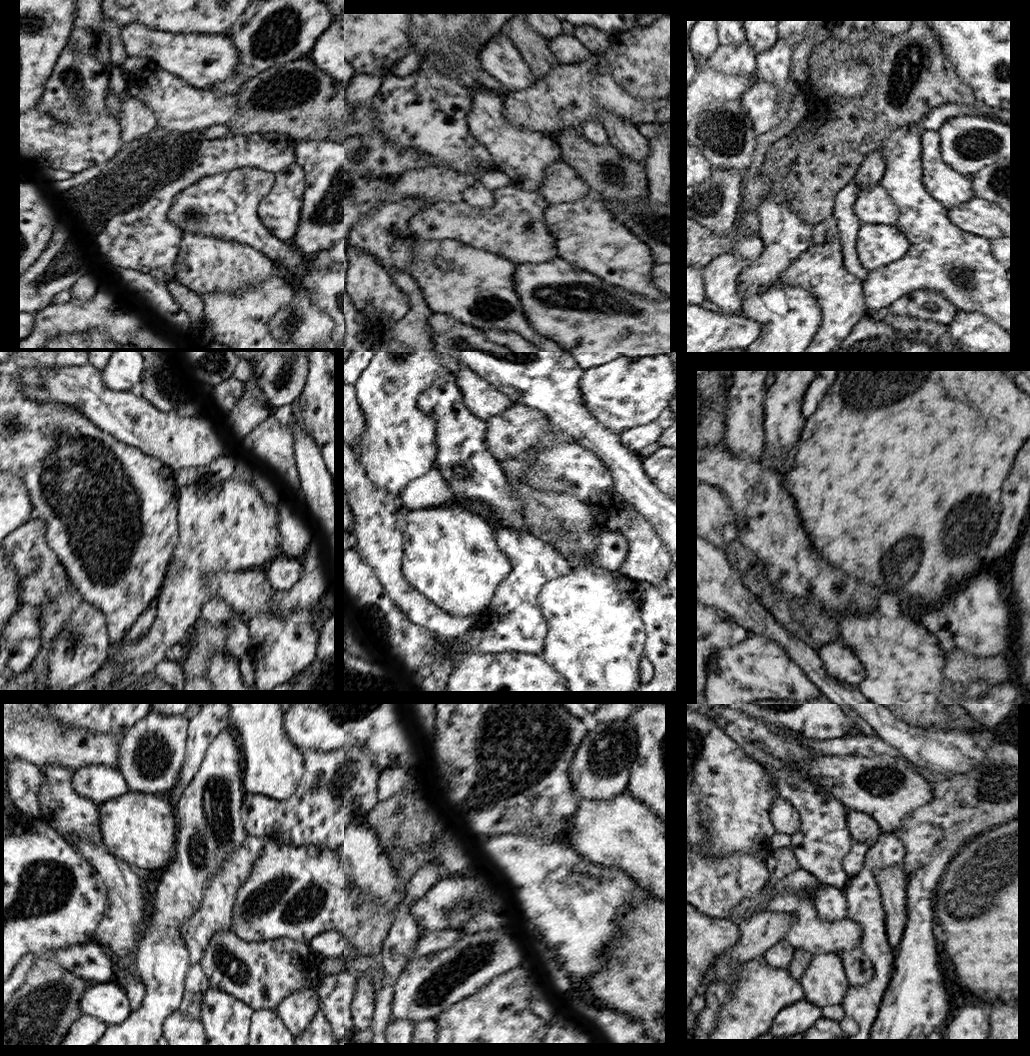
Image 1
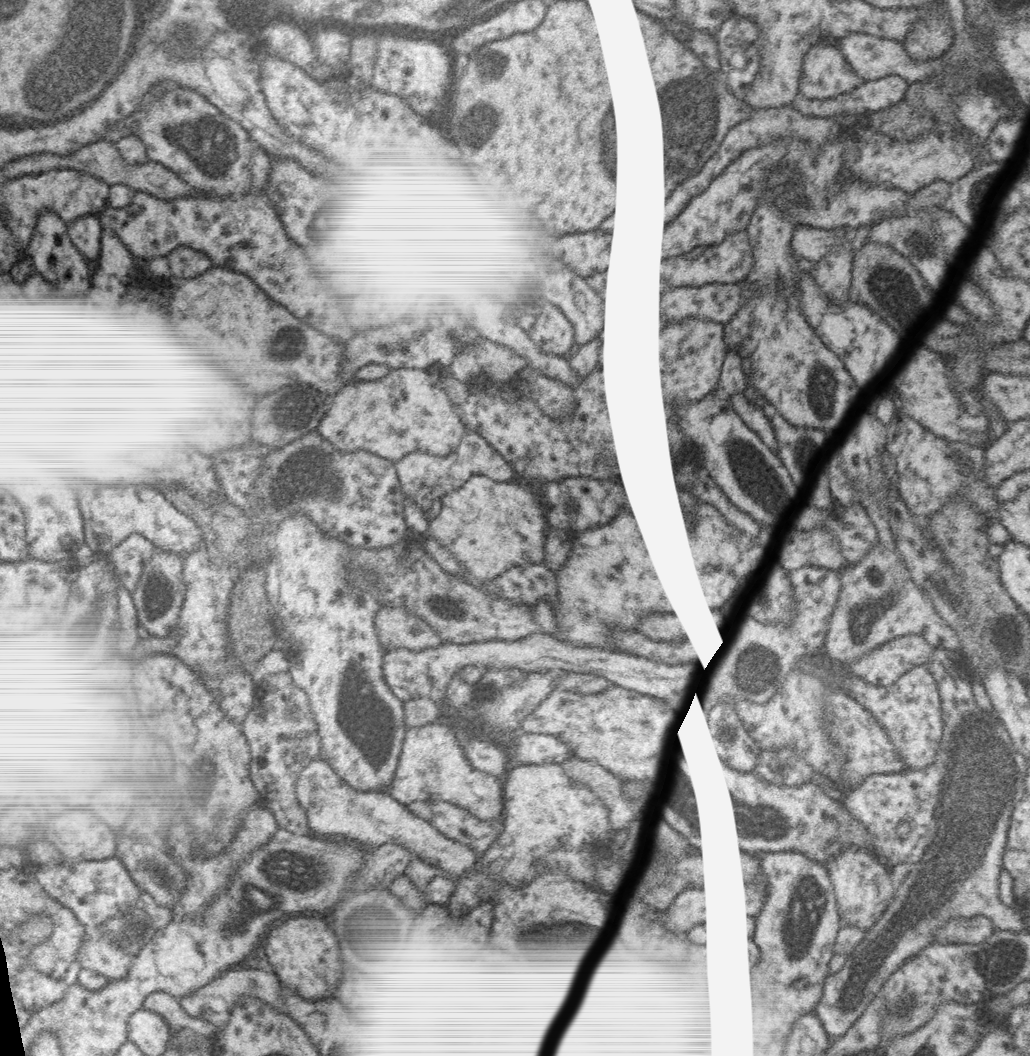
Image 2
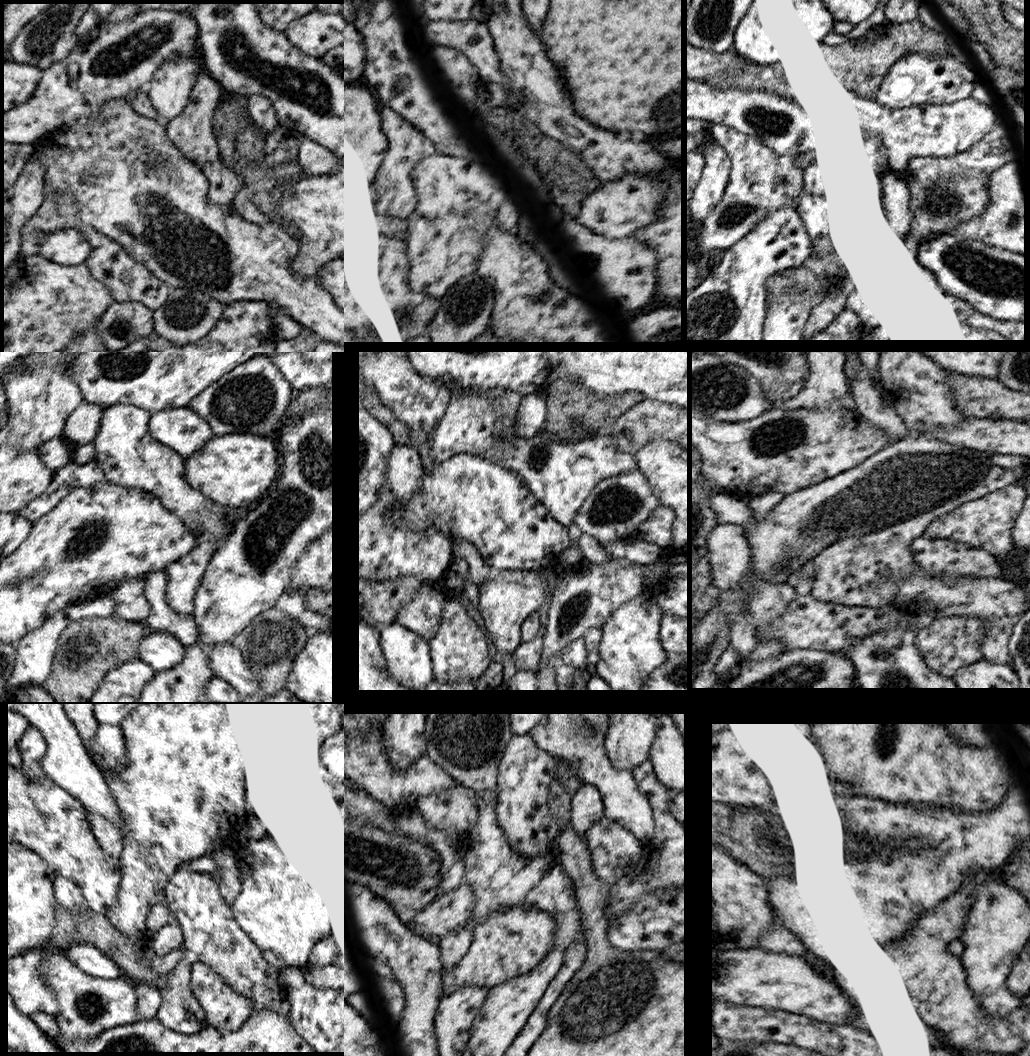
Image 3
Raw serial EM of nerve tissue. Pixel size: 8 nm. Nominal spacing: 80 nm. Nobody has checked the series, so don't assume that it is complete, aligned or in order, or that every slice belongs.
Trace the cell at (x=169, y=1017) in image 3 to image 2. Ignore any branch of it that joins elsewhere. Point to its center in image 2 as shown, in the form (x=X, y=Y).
(x=744, y=659)

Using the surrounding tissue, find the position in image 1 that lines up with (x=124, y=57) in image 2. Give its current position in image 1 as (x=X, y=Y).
(x=985, y=834)

